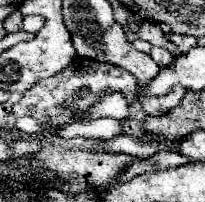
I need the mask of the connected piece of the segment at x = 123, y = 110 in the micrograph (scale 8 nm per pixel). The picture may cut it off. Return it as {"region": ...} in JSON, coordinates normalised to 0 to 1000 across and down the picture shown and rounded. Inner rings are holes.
{"region":[[[566,455],[566,465],[546,465],[546,475],[488,485],[488,495],[459,515],[459,535],[439,545],[429,584],[439,584],[439,594],[478,594],[478,584],[537,574],[537,584],[595,594],[595,584],[624,584],[624,564],[634,564],[634,515],[624,515],[624,495],[605,495],[605,475],[585,475],[585,465]]]}

